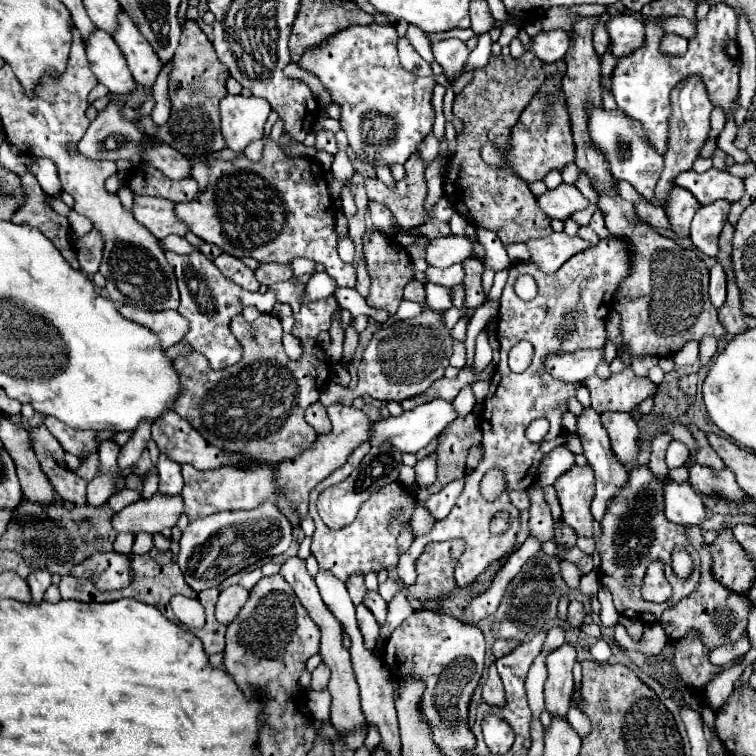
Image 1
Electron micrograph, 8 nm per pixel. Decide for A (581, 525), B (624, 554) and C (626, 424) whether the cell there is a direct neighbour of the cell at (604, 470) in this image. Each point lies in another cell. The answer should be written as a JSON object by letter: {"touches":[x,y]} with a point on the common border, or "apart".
{"A":{"touches":[594,490]},"B":{"touches":[615,493]},"C":{"touches":[610,443]}}

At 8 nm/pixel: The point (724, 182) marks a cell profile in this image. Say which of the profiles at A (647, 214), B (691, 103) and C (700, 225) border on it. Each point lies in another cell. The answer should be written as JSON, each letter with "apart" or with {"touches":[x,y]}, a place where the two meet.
{"A":"apart","B":{"touches":[680,174]},"C":{"touches":[718,200]}}

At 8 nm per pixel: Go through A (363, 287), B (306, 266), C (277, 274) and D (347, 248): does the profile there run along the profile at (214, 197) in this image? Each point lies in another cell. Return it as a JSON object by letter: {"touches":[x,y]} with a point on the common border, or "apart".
{"A":{"touches":[356,279]},"B":{"touches":[304,257]},"C":{"touches":[275,262]},"D":{"touches":[338,254]}}

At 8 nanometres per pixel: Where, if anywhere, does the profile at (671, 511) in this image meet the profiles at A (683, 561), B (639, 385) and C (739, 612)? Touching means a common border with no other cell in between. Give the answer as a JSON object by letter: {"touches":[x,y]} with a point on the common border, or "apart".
{"A":"apart","B":"apart","C":{"touches":[691,526]}}

